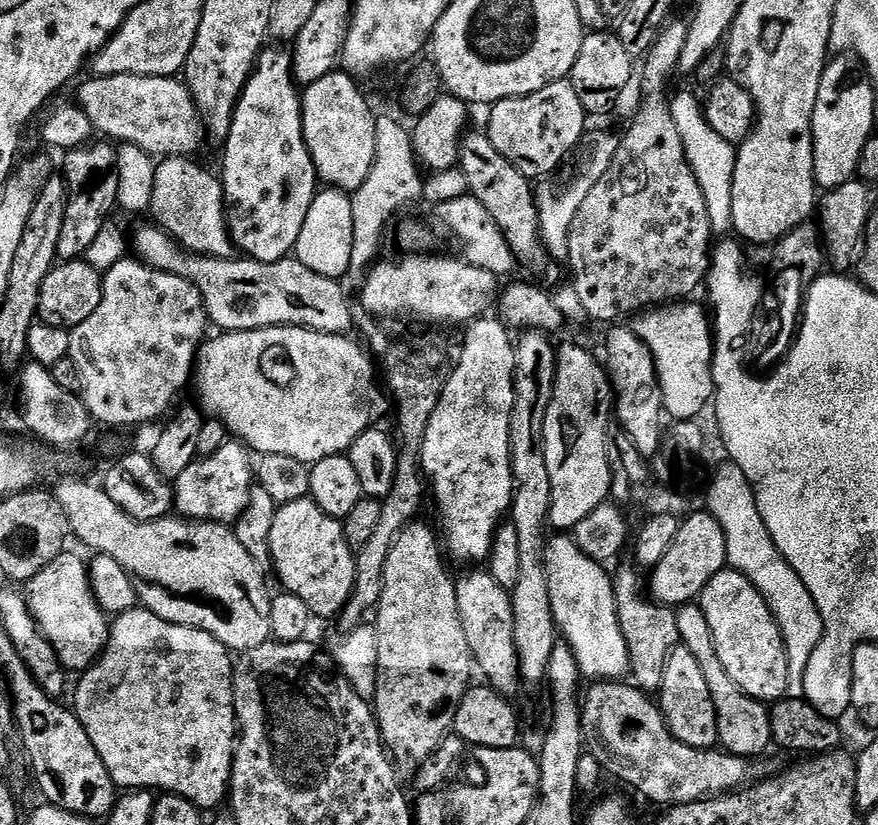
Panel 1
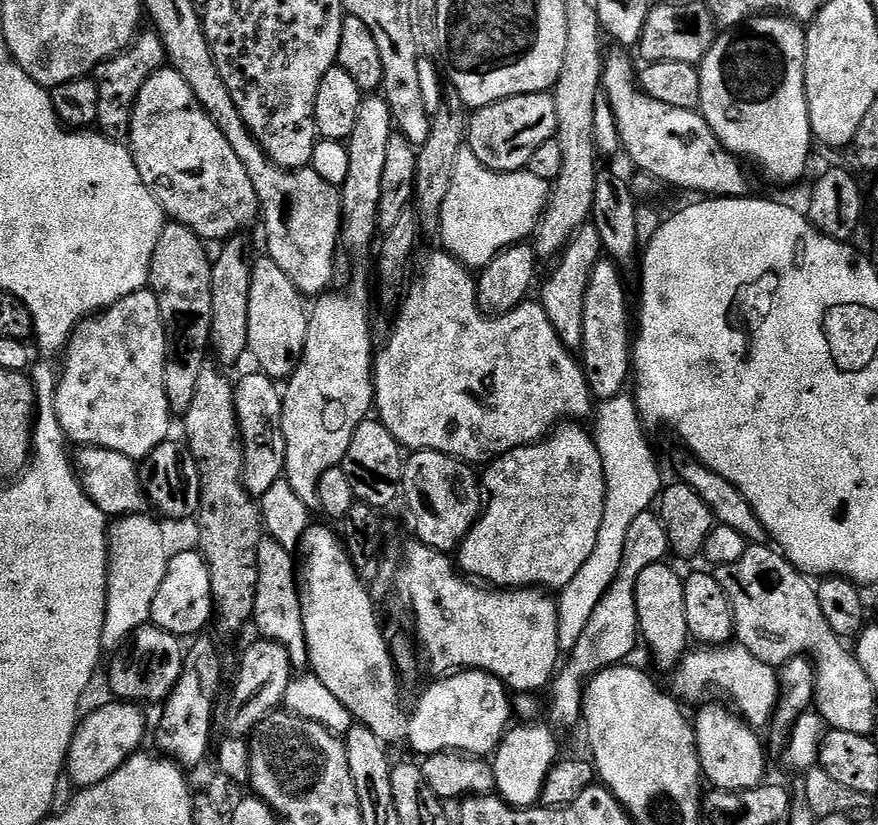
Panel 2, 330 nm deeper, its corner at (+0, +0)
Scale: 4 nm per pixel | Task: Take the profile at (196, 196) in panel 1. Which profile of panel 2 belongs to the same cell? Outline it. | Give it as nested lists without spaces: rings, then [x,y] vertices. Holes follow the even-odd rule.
[[[257,259],[252,266],[250,282],[250,334],[248,335],[248,352],[256,359],[255,367],[264,375],[277,382],[287,382],[304,353],[306,330],[308,329],[309,309],[304,308],[305,297],[294,286],[294,282],[273,260]]]

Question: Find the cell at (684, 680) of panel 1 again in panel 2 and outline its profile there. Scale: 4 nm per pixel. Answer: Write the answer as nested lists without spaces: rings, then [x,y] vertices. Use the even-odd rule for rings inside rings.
[[[668,562],[646,567],[638,575],[636,586],[637,616],[640,622],[639,635],[648,643],[656,664],[662,671],[671,673],[679,669],[690,648],[690,637],[686,626],[686,598],[681,573],[676,573]]]

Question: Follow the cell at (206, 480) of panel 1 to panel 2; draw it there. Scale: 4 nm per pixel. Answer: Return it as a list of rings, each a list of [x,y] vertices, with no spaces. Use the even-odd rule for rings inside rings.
[[[259,370],[235,381],[236,417],[240,423],[240,441],[244,443],[244,485],[259,498],[284,476],[286,438],[282,434],[282,388]]]

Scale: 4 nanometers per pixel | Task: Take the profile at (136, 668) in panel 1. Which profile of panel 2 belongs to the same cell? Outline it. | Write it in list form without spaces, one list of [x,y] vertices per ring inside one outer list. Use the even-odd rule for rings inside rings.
[[[111,702],[96,708],[85,715],[76,725],[76,733],[68,751],[66,775],[77,786],[77,789],[98,786],[114,770],[118,770],[131,756],[141,751],[140,743],[148,732],[148,720],[144,717],[145,709],[136,702]]]

